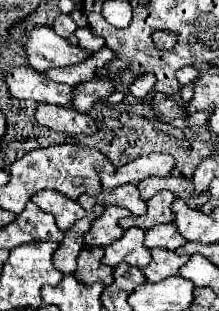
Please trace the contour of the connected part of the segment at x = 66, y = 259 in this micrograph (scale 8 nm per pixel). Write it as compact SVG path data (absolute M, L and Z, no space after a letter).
M72 229L64 233L64 239L60 241L58 249L52 255L52 263L56 269L60 269L64 275L76 271L76 257L82 249L82 235L76 235Z

